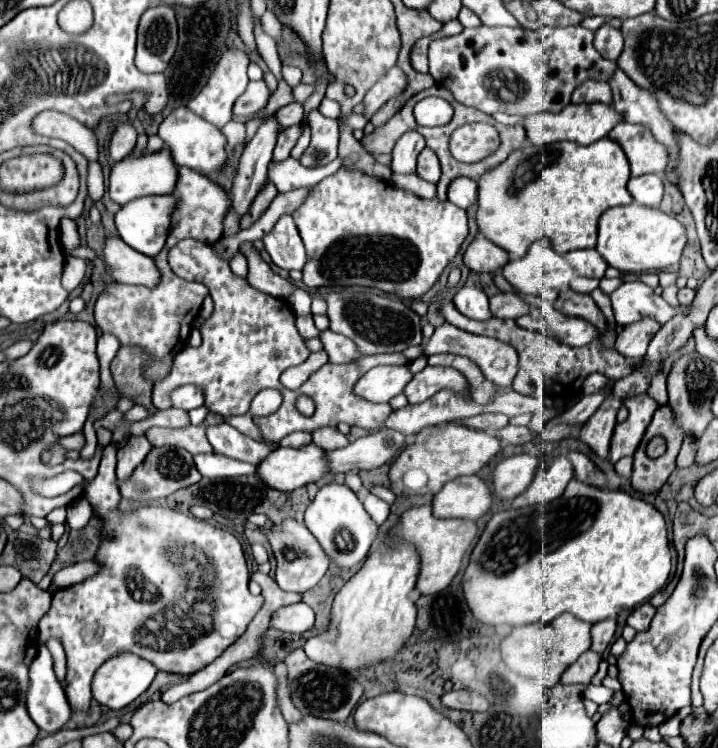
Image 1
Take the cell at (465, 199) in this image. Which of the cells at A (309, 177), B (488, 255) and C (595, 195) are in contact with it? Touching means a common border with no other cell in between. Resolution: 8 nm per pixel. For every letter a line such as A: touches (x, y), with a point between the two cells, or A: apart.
A: apart
B: apart
C: touches (477, 192)

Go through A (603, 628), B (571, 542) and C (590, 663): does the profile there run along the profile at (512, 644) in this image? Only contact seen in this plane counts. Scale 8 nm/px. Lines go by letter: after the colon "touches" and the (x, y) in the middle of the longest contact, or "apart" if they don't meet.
A: touches (590, 636)
B: touches (573, 615)
C: touches (574, 661)

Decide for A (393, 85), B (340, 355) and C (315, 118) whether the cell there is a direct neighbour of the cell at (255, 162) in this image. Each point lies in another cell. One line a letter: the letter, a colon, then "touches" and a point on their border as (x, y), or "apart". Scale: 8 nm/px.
A: apart
B: apart
C: apart

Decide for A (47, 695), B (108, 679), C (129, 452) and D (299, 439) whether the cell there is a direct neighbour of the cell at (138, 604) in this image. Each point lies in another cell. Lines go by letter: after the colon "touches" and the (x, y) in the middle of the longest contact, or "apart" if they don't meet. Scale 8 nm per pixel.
A: touches (67, 699)
B: touches (114, 655)
C: touches (116, 465)
D: apart

